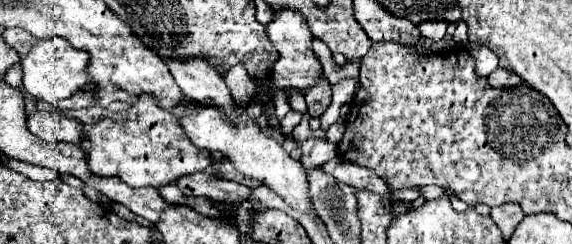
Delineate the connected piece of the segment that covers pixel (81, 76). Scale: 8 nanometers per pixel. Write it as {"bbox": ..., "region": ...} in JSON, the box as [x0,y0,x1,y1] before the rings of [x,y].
{"bbox":[21,37,91,105],"region":[[[61,37],[41,39],[21,59],[23,87],[35,99],[43,99],[43,101],[47,101],[51,105],[57,105],[59,101],[63,101],[63,99],[71,97],[73,93],[81,91],[91,81],[91,75],[89,75],[89,67],[87,65],[89,65],[89,53],[71,47],[65,39],[61,39]]]}

